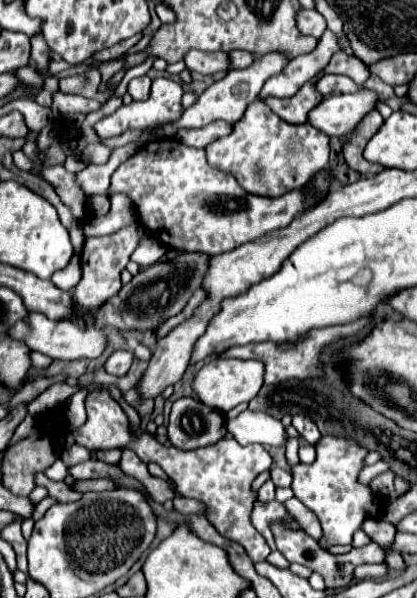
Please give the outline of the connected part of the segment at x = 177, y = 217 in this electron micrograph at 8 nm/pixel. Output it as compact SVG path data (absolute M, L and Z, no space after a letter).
M175 138L147 142L135 156L123 162L113 172L109 184L109 196L117 192L131 198L141 226L163 246L183 252L201 250L207 254L223 254L271 230L279 230L279 226L287 226L311 204L299 190L279 198L249 194L231 174L211 168L203 150L185 146Z

